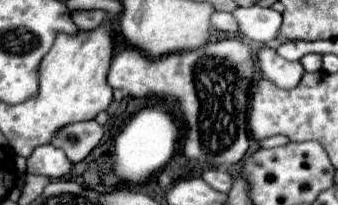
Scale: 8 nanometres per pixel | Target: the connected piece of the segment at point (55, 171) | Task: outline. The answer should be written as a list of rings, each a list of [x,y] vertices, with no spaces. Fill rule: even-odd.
[[[41,145],[33,151],[33,155],[27,159],[27,173],[45,175],[59,179],[71,171],[71,163],[65,159],[63,151],[55,149],[53,145]]]

